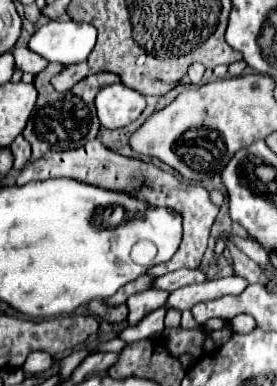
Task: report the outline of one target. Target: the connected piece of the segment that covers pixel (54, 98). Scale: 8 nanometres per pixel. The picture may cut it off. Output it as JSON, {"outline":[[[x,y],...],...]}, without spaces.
{"outline":[[[49,64],[45,70],[41,70],[35,78],[33,78],[33,84],[39,92],[39,98],[37,98],[37,104],[35,104],[35,110],[33,110],[33,116],[29,118],[25,130],[23,130],[23,136],[25,140],[31,144],[33,148],[33,156],[31,156],[31,162],[35,162],[37,158],[41,158],[45,152],[49,150],[73,150],[73,148],[81,148],[85,146],[89,140],[95,140],[101,124],[97,120],[97,114],[95,114],[95,96],[97,92],[107,86],[107,84],[113,84],[113,82],[119,82],[119,76],[117,74],[111,74],[111,72],[99,72],[99,74],[91,74],[89,78],[81,80],[79,84],[75,84],[71,90],[67,92],[57,92],[53,90],[51,86],[51,78],[61,70],[63,66],[61,64]]]}

